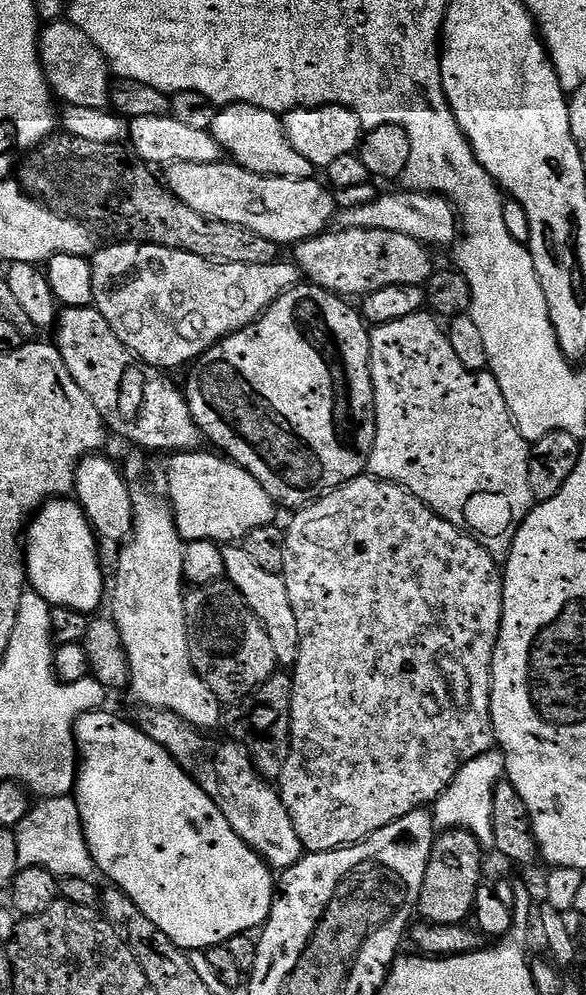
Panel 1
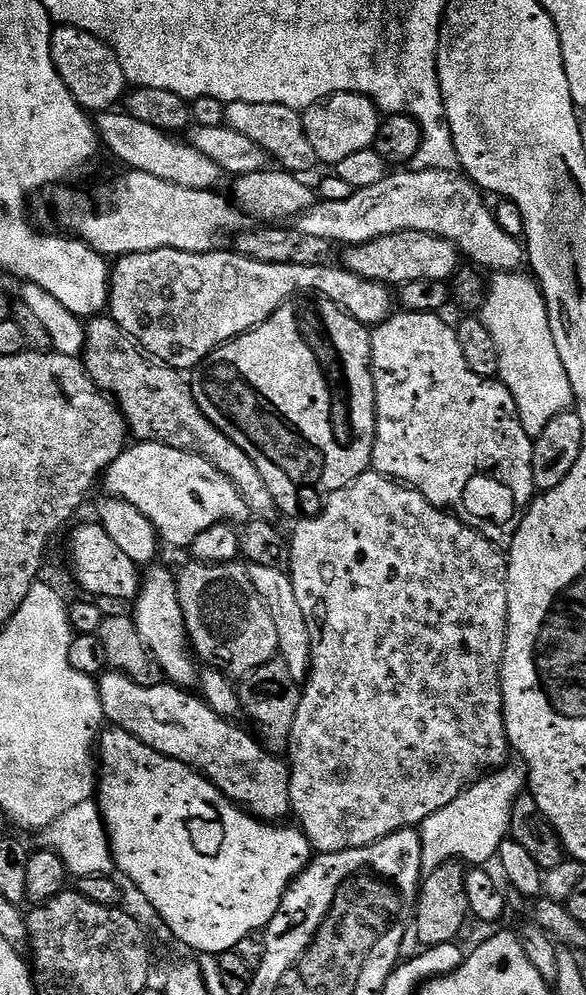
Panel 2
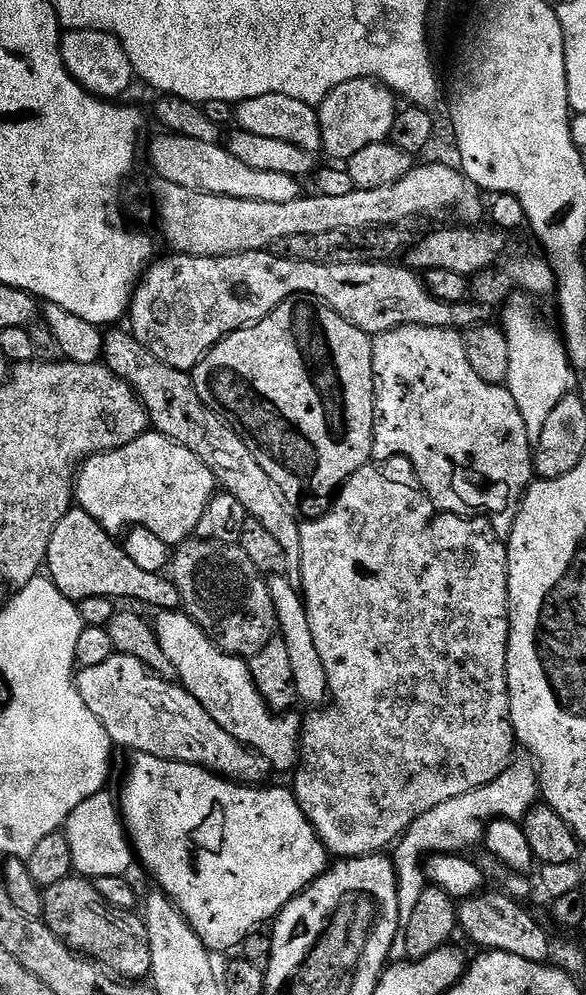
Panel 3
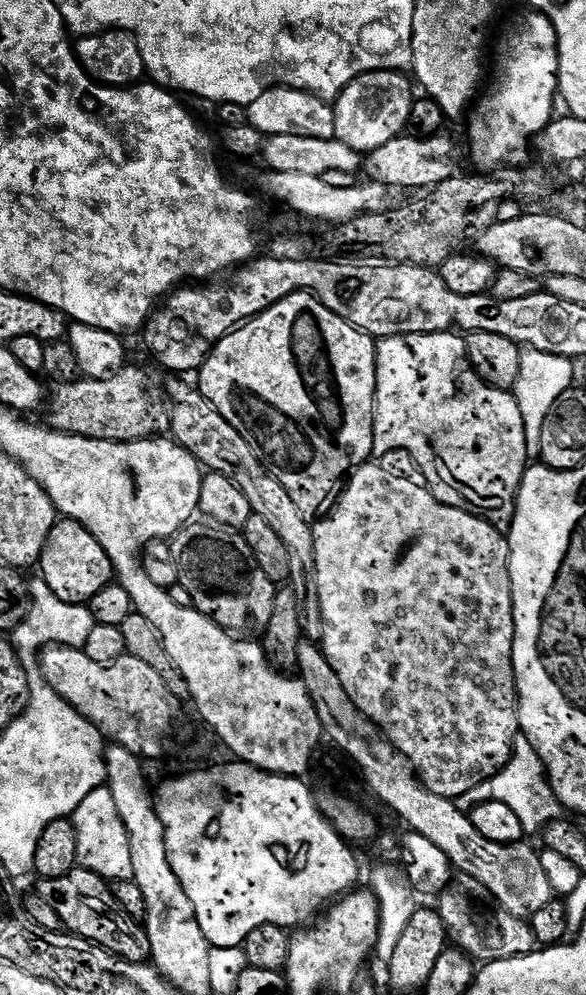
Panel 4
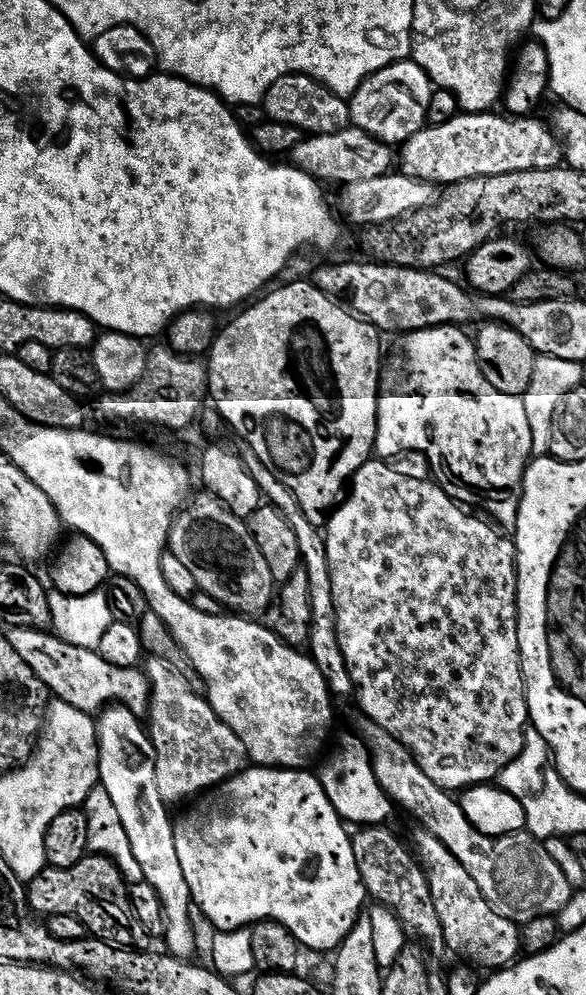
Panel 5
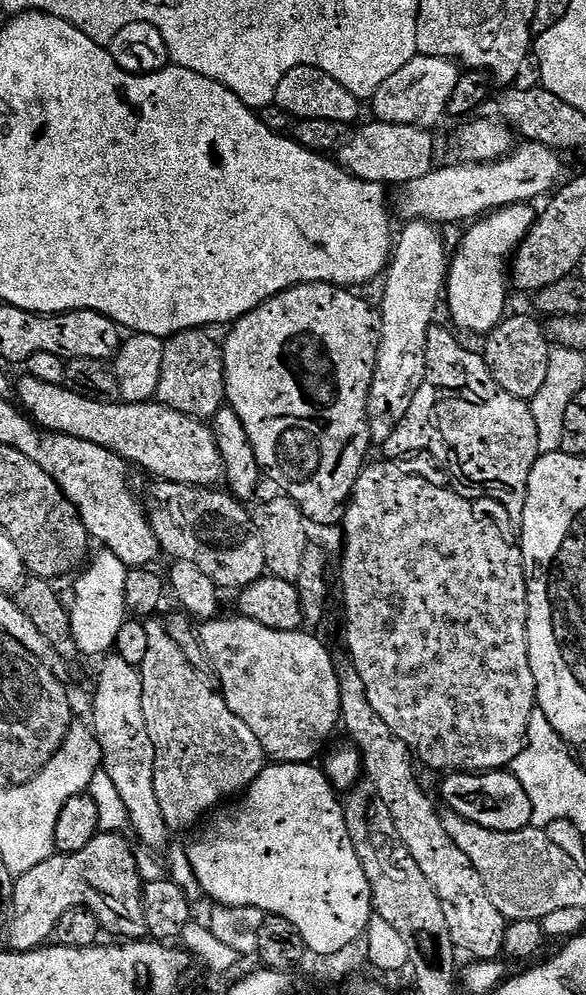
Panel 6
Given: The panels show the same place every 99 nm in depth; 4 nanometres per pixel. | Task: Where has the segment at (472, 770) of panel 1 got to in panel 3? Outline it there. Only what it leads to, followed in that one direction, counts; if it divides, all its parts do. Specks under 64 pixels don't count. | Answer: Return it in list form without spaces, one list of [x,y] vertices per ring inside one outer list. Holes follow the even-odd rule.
[[[513,759],[508,769],[498,774],[498,778],[494,778],[494,782],[478,790],[470,790],[470,794],[462,794],[462,798],[450,798],[450,802],[442,802],[442,806],[434,806],[434,810],[419,816],[400,837],[394,848],[394,863],[398,878],[398,910],[401,921],[407,922],[410,914],[414,914],[414,906],[418,906],[418,898],[422,898],[424,893],[426,858],[433,854],[463,853],[468,850],[464,848],[472,848],[483,841],[485,827],[490,821],[501,818],[523,821],[525,814],[537,803],[538,772],[531,759],[523,759]]]

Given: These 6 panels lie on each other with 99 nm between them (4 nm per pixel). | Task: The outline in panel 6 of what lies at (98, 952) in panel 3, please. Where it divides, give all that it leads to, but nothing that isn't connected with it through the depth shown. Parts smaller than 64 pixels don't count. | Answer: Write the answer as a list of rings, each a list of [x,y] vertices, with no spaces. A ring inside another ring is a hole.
[[[100,832],[90,842],[90,846],[82,846],[82,850],[77,852],[62,852],[53,854],[50,858],[46,858],[46,862],[38,862],[38,866],[34,866],[34,870],[26,870],[26,874],[15,877],[12,886],[12,899],[10,907],[12,907],[12,925],[8,928],[8,944],[7,947],[14,952],[32,952],[35,948],[47,945],[53,939],[56,923],[58,918],[62,918],[62,914],[71,908],[85,908],[90,910],[98,918],[101,929],[105,933],[108,932],[112,938],[127,938],[129,941],[142,940],[148,936],[148,927],[146,926],[146,918],[144,917],[144,902],[141,896],[142,881],[140,878],[139,866],[137,864],[138,856],[132,853],[132,848],[123,840],[124,836],[115,832]]]

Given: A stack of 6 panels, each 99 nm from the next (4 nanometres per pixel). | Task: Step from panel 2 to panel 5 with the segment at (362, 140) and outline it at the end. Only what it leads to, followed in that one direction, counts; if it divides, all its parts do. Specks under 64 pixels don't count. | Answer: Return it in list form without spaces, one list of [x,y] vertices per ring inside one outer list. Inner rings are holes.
[[[410,58],[399,60],[397,64],[386,66],[373,76],[368,76],[362,86],[358,86],[356,93],[348,100],[351,127],[365,131],[386,145],[402,145],[426,127],[433,91],[433,82],[422,66]]]

